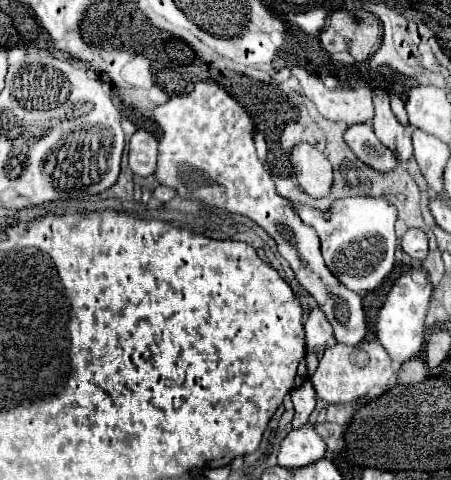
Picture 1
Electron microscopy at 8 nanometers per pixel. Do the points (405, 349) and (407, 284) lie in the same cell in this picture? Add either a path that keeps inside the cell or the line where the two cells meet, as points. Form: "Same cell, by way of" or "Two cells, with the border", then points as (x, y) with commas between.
Same cell, by way of (406, 316)

